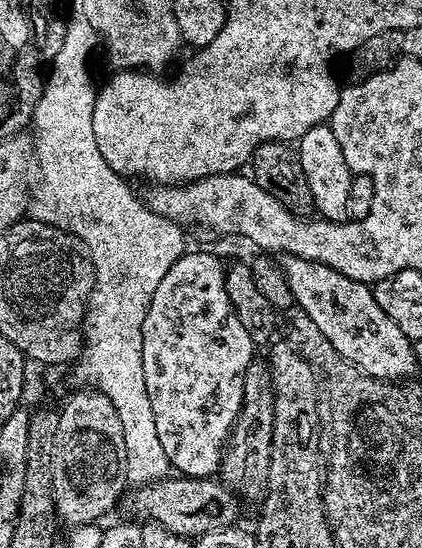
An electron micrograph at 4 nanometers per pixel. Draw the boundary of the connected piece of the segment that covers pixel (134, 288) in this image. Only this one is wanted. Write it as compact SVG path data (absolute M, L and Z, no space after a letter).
M75 16L73 19L72 17L67 21L66 24L66 35L64 36L64 44L60 48L60 52L56 52L56 56L54 57L54 61L50 63L48 67L48 73L44 79L44 85L42 87L42 95L40 96L40 100L36 104L36 108L34 109L34 116L32 119L32 131L34 130L34 138L32 137L32 158L33 161L36 163L36 170L38 166L38 183L33 183L32 186L32 197L29 199L28 202L28 214L31 219L35 222L43 222L44 224L48 224L49 226L55 226L56 228L60 228L61 230L66 230L70 234L76 235L78 239L81 240L82 244L88 248L88 252L92 256L92 264L94 265L94 291L90 294L90 303L86 305L86 317L84 319L84 349L80 355L80 367L82 366L82 374L84 377L87 378L89 385L91 387L97 388L104 396L108 396L108 400L112 402L114 407L116 408L116 412L120 416L120 420L122 421L122 431L124 432L124 444L126 445L126 481L129 483L131 487L137 488L140 486L146 486L149 482L160 482L163 478L169 478L172 474L172 467L170 461L168 460L168 456L164 456L164 447L160 444L160 436L156 436L156 416L152 416L152 400L148 400L148 387L144 384L144 356L142 355L142 325L144 324L144 316L148 312L148 304L152 300L152 296L156 292L156 288L160 288L160 280L164 280L165 274L168 272L168 268L172 268L172 264L176 264L176 260L181 254L187 253L188 246L186 246L186 238L182 235L183 227L179 225L177 222L173 222L170 218L165 218L164 216L160 216L156 212L152 212L150 207L146 205L145 201L141 197L137 198L134 195L134 190L129 181L123 178L122 175L118 174L112 168L108 168L108 164L104 160L104 156L100 156L100 148L96 148L96 132L92 132L92 112L94 111L94 95L96 93L96 81L94 82L94 78L90 75L90 53L93 52L94 46L95 50L96 47L99 45L100 39L98 33L92 28L92 24L88 24L88 20L81 16Z

